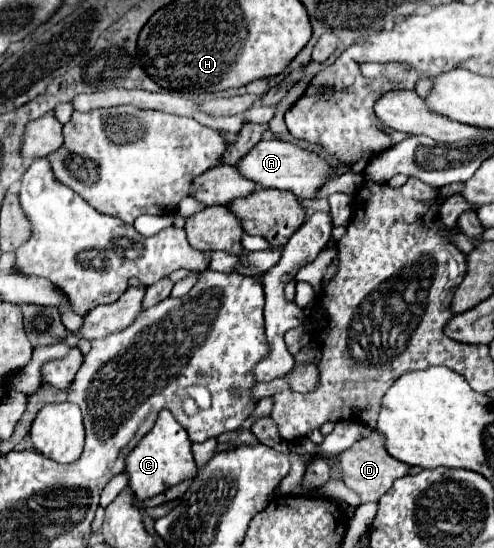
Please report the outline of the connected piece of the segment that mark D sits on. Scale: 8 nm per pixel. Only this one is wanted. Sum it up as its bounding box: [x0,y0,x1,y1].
[338,433,410,503]

